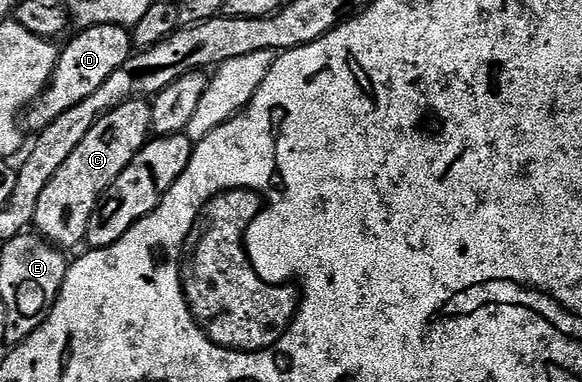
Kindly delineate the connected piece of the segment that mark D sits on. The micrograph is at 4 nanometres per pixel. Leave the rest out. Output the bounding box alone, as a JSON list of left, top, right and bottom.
[22,24,134,134]

